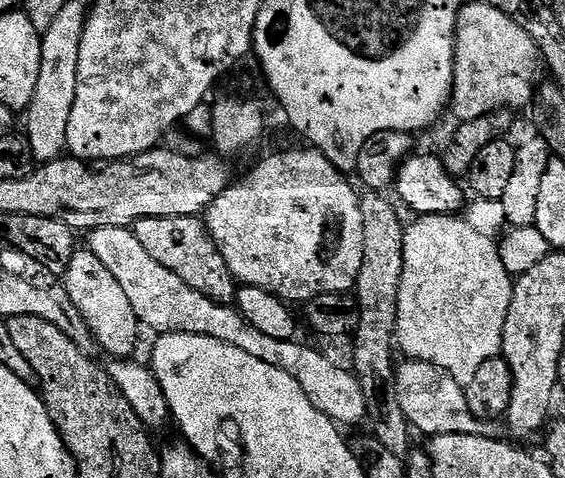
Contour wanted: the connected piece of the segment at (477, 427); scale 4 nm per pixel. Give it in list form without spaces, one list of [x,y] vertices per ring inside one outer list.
[[[405,361],[396,368],[397,400],[414,432],[422,431],[425,437],[435,435],[487,435],[500,436],[502,424],[497,421],[477,419],[467,409],[464,386],[456,383],[450,375],[430,363]]]

